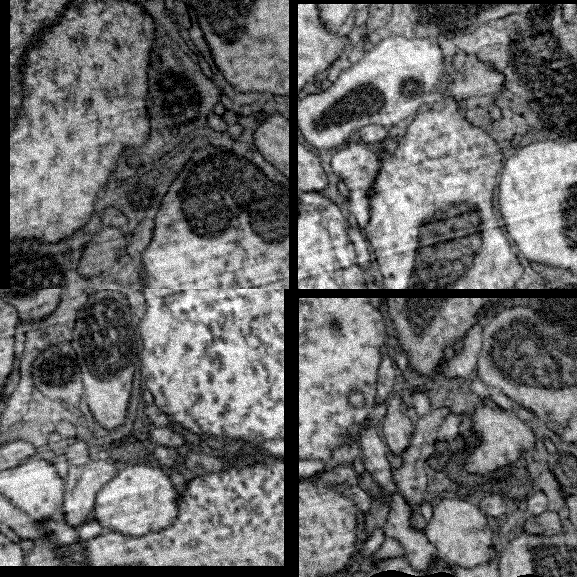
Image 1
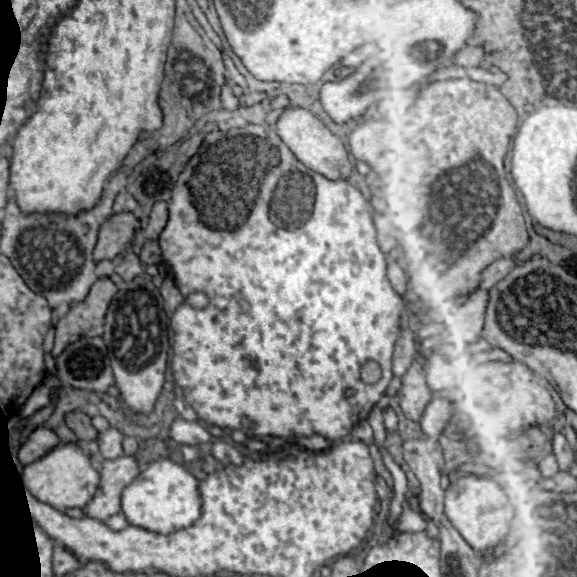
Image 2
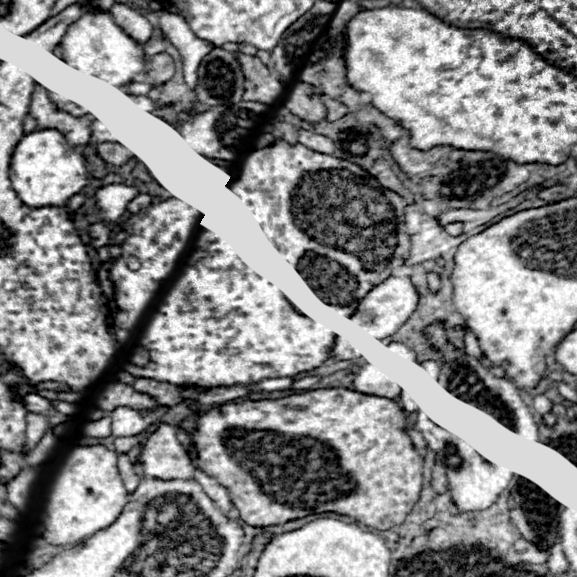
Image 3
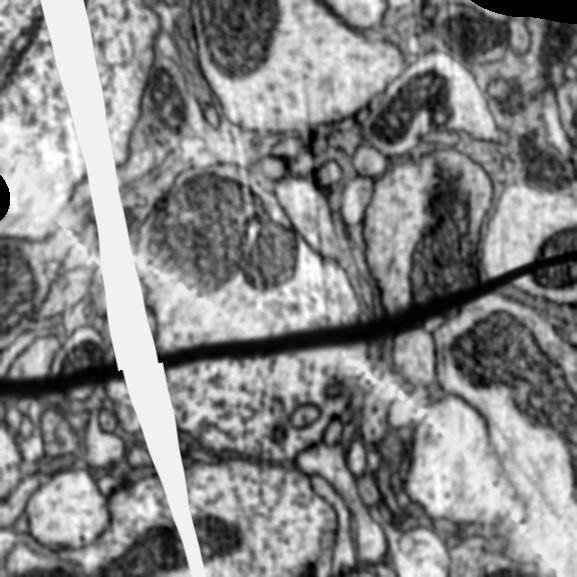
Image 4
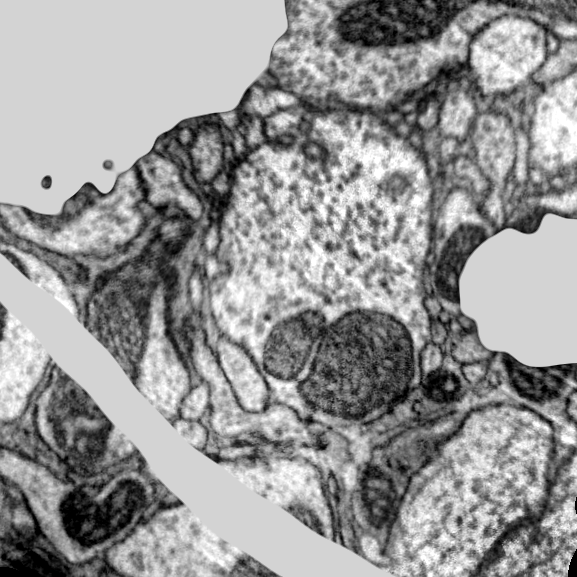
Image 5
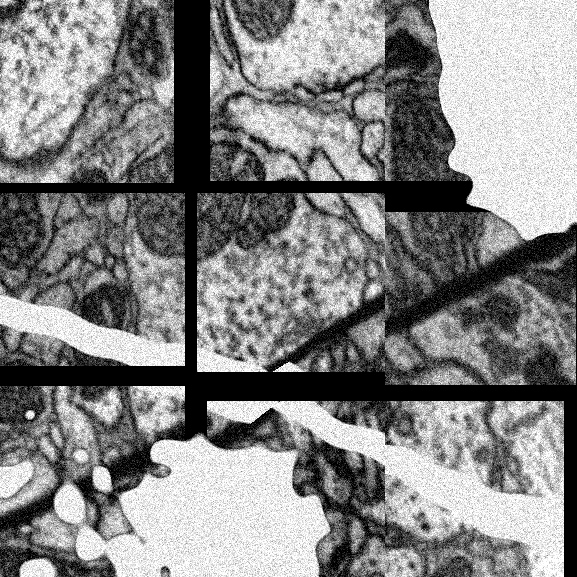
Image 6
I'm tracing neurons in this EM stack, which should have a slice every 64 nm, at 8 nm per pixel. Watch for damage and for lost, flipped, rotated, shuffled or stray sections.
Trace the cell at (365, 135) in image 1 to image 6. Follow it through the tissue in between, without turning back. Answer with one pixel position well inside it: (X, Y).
(372, 106)

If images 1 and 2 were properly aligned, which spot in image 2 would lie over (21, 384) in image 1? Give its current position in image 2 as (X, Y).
(53, 378)

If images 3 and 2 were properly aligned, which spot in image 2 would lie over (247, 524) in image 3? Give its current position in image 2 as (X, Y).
(518, 241)

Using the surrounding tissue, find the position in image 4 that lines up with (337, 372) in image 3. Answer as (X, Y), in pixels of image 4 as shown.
(349, 247)

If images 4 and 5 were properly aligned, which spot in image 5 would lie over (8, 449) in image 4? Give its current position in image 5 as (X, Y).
(546, 127)

